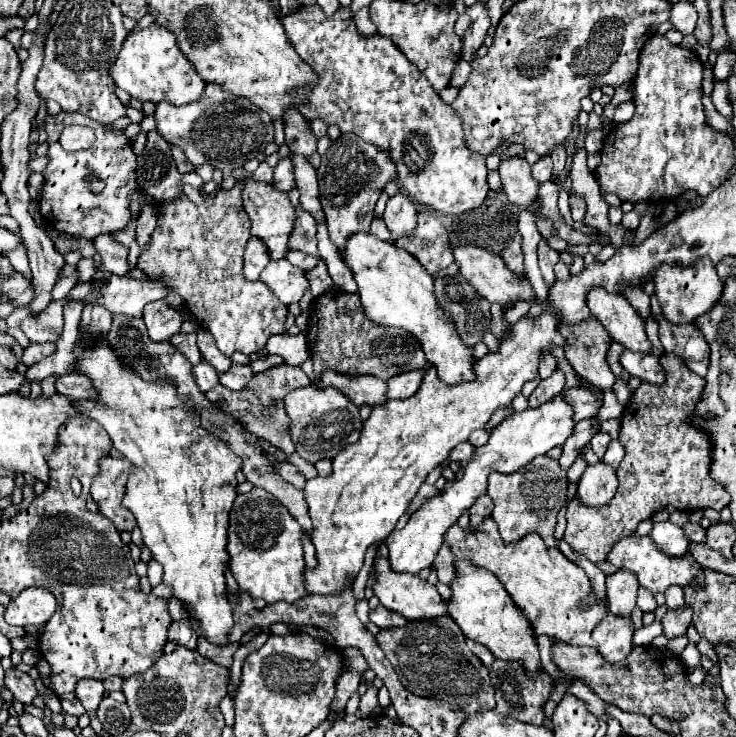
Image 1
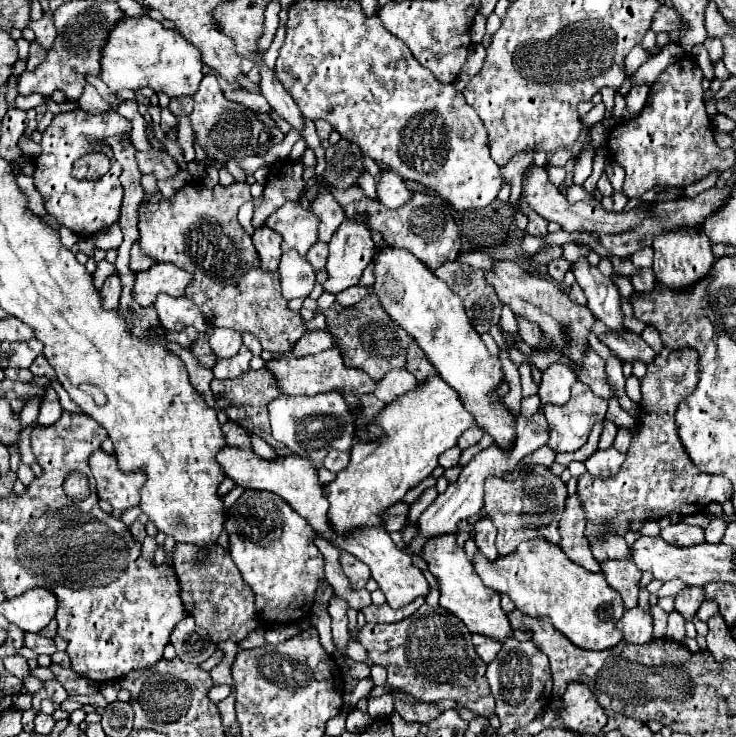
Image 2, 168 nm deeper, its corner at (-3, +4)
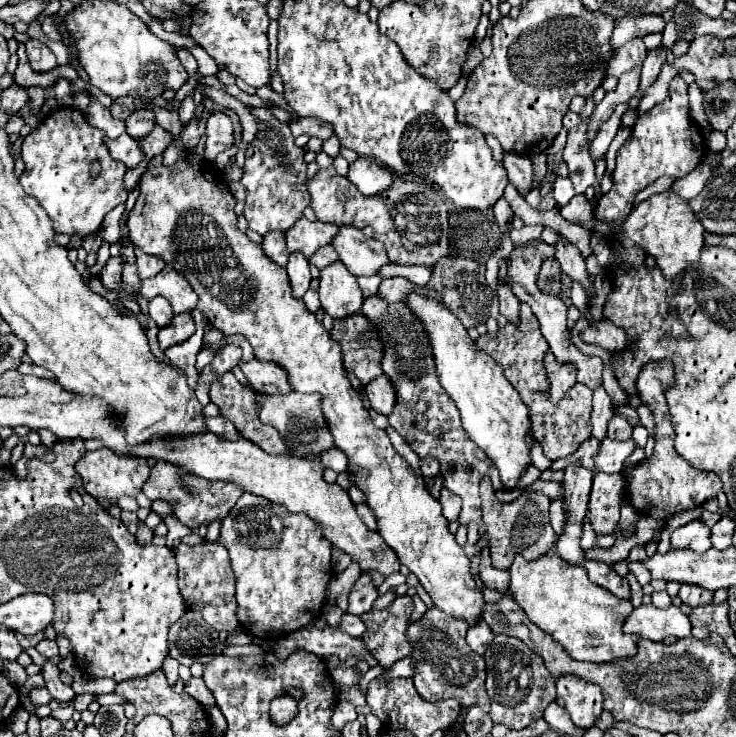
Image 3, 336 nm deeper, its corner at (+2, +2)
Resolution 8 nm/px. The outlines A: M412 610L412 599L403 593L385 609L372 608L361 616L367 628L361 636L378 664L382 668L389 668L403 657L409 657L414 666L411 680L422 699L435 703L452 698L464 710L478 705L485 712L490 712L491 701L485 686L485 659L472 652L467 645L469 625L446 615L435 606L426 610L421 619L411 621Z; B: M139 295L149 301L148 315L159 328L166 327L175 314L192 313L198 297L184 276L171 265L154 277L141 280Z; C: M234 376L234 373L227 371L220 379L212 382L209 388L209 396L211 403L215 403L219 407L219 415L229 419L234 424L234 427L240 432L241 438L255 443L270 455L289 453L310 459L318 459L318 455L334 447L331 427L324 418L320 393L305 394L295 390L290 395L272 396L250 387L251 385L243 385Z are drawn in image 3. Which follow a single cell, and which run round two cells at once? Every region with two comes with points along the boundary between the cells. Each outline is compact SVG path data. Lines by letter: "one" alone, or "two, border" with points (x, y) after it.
A: two, border (411, 621), (404, 631), (405, 639), (410, 645), (409, 656)
B: two, border (149, 301), (154, 296), (161, 295), (175, 313)
C: two, border (267, 396), (258, 400), (258, 418), (279, 434), (288, 452)

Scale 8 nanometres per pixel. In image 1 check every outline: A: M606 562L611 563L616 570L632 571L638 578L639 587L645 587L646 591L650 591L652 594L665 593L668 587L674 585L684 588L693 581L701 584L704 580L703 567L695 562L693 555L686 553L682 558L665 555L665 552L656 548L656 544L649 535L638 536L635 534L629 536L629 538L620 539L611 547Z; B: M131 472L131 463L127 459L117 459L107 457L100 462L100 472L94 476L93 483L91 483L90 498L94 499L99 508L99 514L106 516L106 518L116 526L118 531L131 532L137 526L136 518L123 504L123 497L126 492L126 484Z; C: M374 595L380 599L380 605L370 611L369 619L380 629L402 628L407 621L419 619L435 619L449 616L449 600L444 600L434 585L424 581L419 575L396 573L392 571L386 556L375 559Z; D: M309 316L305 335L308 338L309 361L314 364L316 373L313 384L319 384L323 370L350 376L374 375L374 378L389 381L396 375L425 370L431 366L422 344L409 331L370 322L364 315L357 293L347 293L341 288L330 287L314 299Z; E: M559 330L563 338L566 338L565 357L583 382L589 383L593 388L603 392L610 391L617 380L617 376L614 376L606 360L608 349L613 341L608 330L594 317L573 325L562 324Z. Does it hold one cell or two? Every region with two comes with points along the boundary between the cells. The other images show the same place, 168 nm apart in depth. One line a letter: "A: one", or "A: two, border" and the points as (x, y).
A: one
B: one
C: two, border (380, 604), (398, 612), (407, 620)
D: one
E: one

